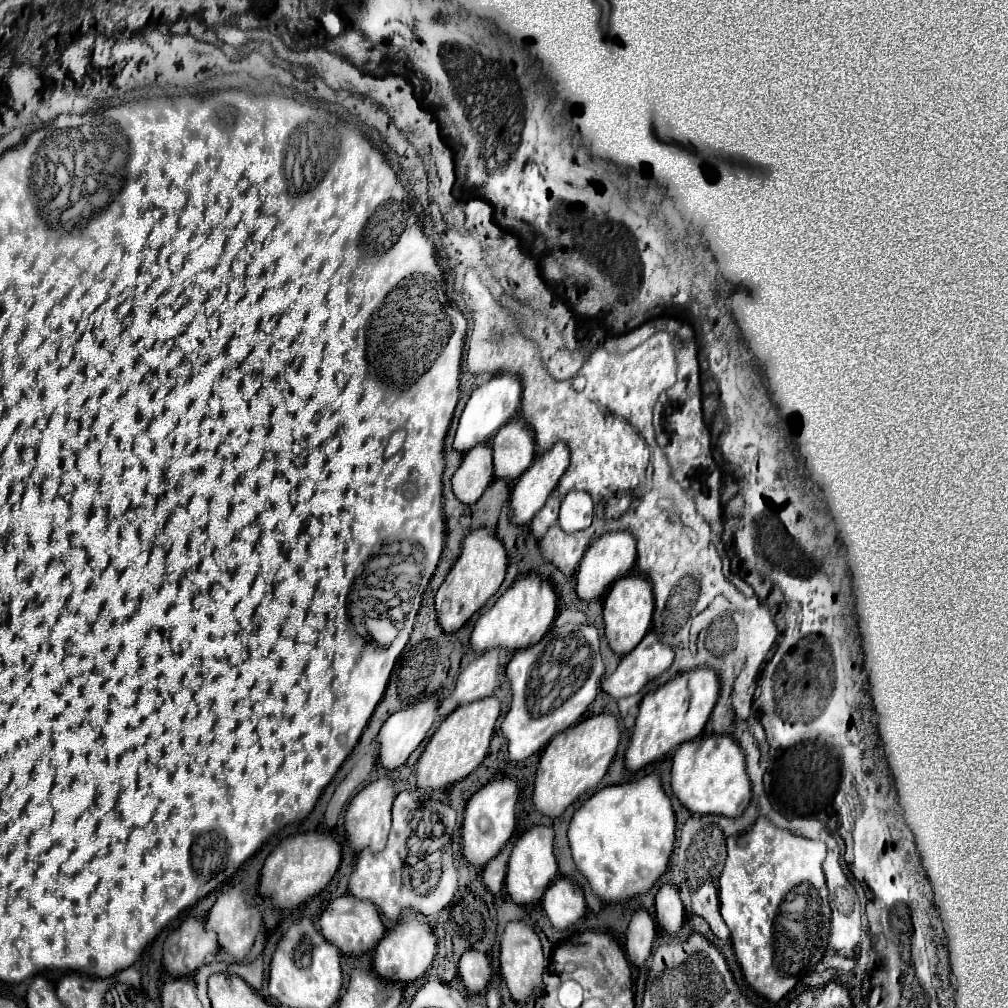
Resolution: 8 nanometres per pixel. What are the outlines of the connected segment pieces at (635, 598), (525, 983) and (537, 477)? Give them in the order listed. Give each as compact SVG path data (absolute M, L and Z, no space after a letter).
M628 574L624 578L618 578L604 598L604 624L606 624L606 636L610 642L610 648L616 654L630 652L650 630L652 626L652 612L654 612L654 596L650 582L640 574Z
M522 920L508 922L502 934L502 940L500 940L500 972L512 998L518 1002L524 1002L530 994L542 992L544 990L544 982L542 982L544 968L546 968L546 960L542 956L542 944L540 944L538 934Z
M556 442L550 450L534 458L532 466L512 486L510 508L514 524L528 524L534 518L566 472L568 460L570 452L564 442Z

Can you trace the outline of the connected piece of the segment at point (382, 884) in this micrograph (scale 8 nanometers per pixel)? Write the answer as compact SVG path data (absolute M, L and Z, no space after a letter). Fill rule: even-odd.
M406 790L406 794L398 794L394 800L394 808L392 808L392 828L390 828L390 836L386 842L386 848L380 852L372 852L372 850L362 850L356 858L356 866L348 878L348 890L350 894L354 894L356 898L362 900L372 900L390 920L396 920L402 916L404 910L414 910L420 914L436 914L442 906L446 906L446 902L418 902L418 896L412 888L410 882L402 882L402 874L404 874L404 860L408 856L408 848L406 848L406 840L410 836L410 820L414 810L418 808L418 802L412 798L412 794Z

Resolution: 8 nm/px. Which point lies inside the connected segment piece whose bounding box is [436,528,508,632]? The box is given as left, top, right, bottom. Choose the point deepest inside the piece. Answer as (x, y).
(481, 567)

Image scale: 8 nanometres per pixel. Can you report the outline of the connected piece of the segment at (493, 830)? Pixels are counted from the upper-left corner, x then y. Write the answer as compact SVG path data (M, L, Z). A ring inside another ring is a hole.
M498 778L482 786L466 804L464 824L462 824L462 852L466 860L482 868L492 860L510 840L516 828L516 802L518 802L518 780L516 778Z

